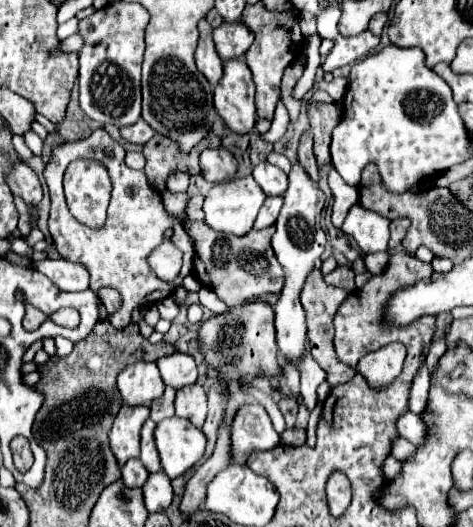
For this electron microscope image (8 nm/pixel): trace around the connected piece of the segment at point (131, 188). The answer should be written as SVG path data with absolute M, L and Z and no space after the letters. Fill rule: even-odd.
M99 128L85 140L57 146L53 150L51 162L45 166L45 180L47 180L47 186L51 192L49 232L55 240L55 248L59 250L59 254L65 260L81 262L89 270L93 292L99 292L99 288L109 286L121 294L121 308L115 310L113 316L101 316L101 318L109 320L109 324L113 324L115 328L125 328L131 322L131 310L133 308L155 304L155 302L167 298L169 294L173 294L173 290L181 286L183 278L193 272L193 254L195 254L193 246L189 244L187 232L179 226L177 220L169 218L169 214L165 212L159 192L147 182L143 172L127 168L123 158L125 158L123 146L119 146L103 128ZM77 158L89 158L89 160L101 162L107 168L109 178L113 182L111 204L107 208L107 222L99 230L93 230L93 228L79 224L71 216L71 212L65 204L63 174L65 174L65 168L69 166L69 162L73 162ZM171 226L173 226L171 242L183 252L183 268L181 268L181 274L171 284L167 284L167 282L159 280L149 270L147 256L153 248L157 248L165 240L165 232Z

